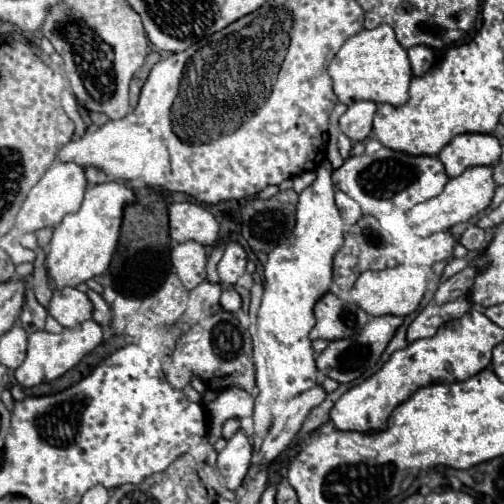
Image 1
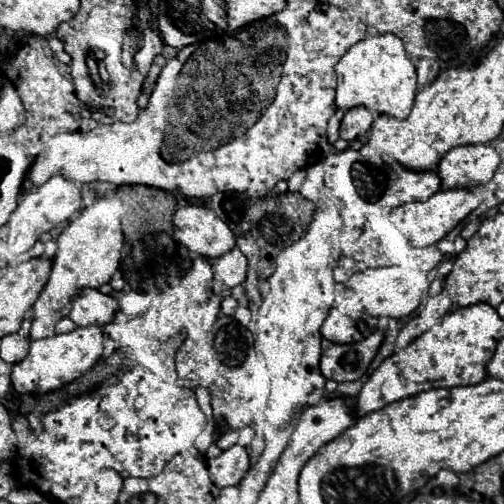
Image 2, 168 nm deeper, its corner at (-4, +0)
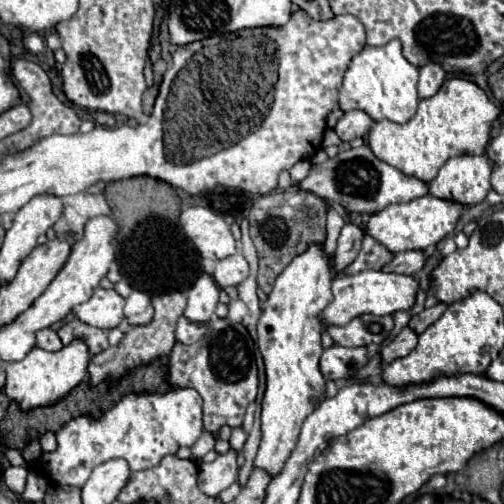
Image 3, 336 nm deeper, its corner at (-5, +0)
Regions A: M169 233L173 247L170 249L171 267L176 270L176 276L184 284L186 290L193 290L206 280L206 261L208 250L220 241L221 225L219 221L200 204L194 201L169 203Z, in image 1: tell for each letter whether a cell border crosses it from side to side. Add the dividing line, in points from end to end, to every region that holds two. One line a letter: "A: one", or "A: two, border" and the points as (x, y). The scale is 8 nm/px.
A: two, border (173, 245), (192, 239), (207, 248)

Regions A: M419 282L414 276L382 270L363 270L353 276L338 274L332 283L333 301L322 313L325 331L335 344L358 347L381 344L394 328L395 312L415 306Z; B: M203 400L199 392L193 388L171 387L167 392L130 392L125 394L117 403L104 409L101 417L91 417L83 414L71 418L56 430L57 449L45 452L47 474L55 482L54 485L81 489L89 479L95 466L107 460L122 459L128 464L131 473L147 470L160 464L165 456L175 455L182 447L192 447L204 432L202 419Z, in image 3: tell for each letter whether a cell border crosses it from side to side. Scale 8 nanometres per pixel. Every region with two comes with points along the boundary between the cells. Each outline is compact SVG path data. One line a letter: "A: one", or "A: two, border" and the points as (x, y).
A: two, border (391, 315), (361, 314), (342, 325), (329, 323), (325, 327)
B: one

